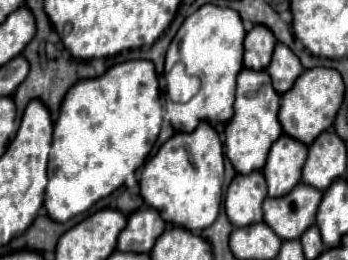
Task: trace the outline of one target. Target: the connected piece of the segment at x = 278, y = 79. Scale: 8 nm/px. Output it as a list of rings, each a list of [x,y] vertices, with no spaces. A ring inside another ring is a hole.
[[[277,43],[267,73],[271,75],[277,93],[285,93],[293,85],[293,81],[303,73],[303,65],[287,45]]]

